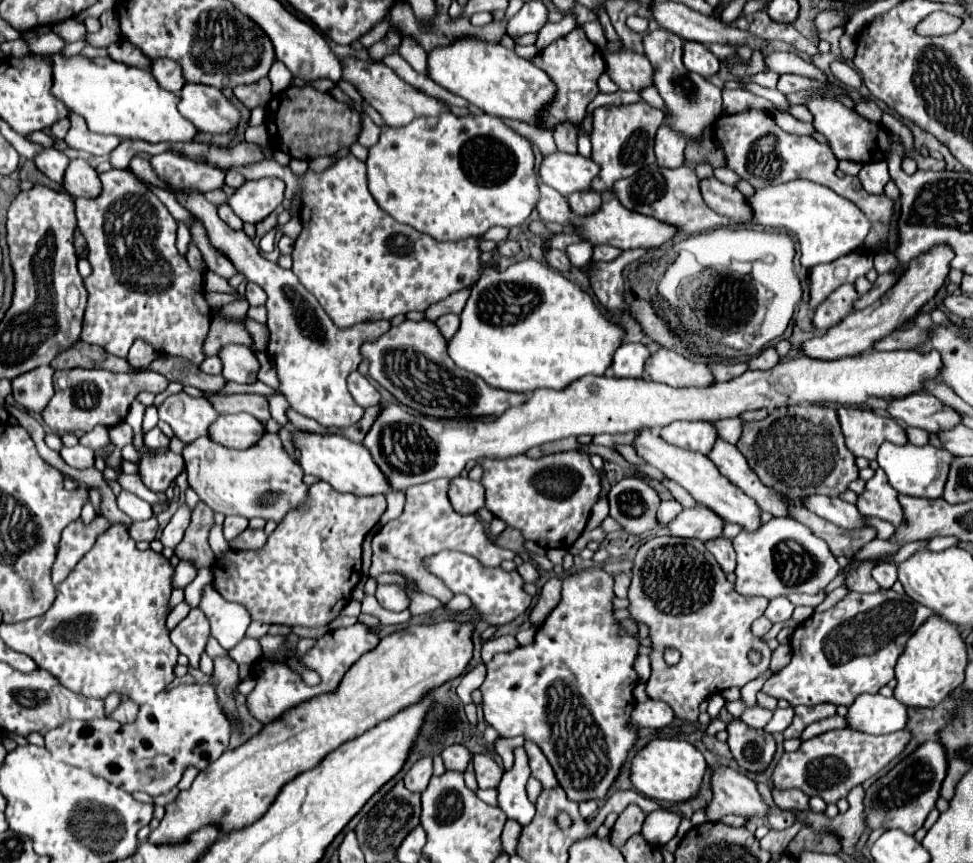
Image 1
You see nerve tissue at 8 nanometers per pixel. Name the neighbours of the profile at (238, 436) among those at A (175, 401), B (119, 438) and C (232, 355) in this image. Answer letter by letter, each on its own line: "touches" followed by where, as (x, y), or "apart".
A: touches (211, 424)
B: apart
C: apart

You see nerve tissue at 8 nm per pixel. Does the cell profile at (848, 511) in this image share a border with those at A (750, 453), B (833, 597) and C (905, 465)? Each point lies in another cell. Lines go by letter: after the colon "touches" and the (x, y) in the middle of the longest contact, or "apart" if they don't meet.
A: touches (820, 494)
B: apart
C: apart

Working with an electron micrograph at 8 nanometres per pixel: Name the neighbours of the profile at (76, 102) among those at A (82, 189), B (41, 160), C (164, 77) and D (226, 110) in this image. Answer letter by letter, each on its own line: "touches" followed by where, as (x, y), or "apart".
A: apart
B: apart
C: touches (160, 85)
D: touches (184, 115)

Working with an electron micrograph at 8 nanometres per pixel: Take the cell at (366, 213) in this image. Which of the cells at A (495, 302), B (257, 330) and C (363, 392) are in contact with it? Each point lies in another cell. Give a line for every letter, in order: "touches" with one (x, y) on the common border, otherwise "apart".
A: touches (478, 279)
B: apart
C: apart

